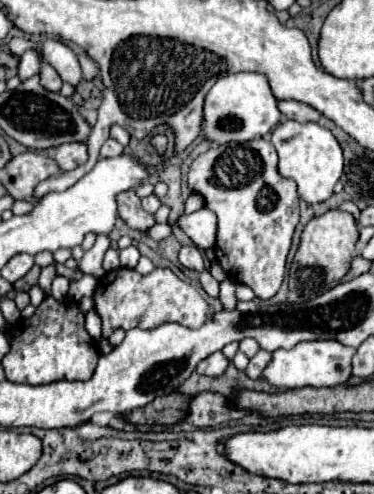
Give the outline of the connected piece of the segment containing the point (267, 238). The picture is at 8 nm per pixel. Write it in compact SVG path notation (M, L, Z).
M254 138L250 142L228 142L220 146L212 146L208 152L200 154L188 172L188 186L192 192L204 196L206 206L218 216L218 236L214 254L230 280L242 282L254 290L254 294L262 300L272 298L286 272L286 256L290 250L292 234L298 224L298 192L296 182L284 178L278 172L278 154L274 146L264 138Z

